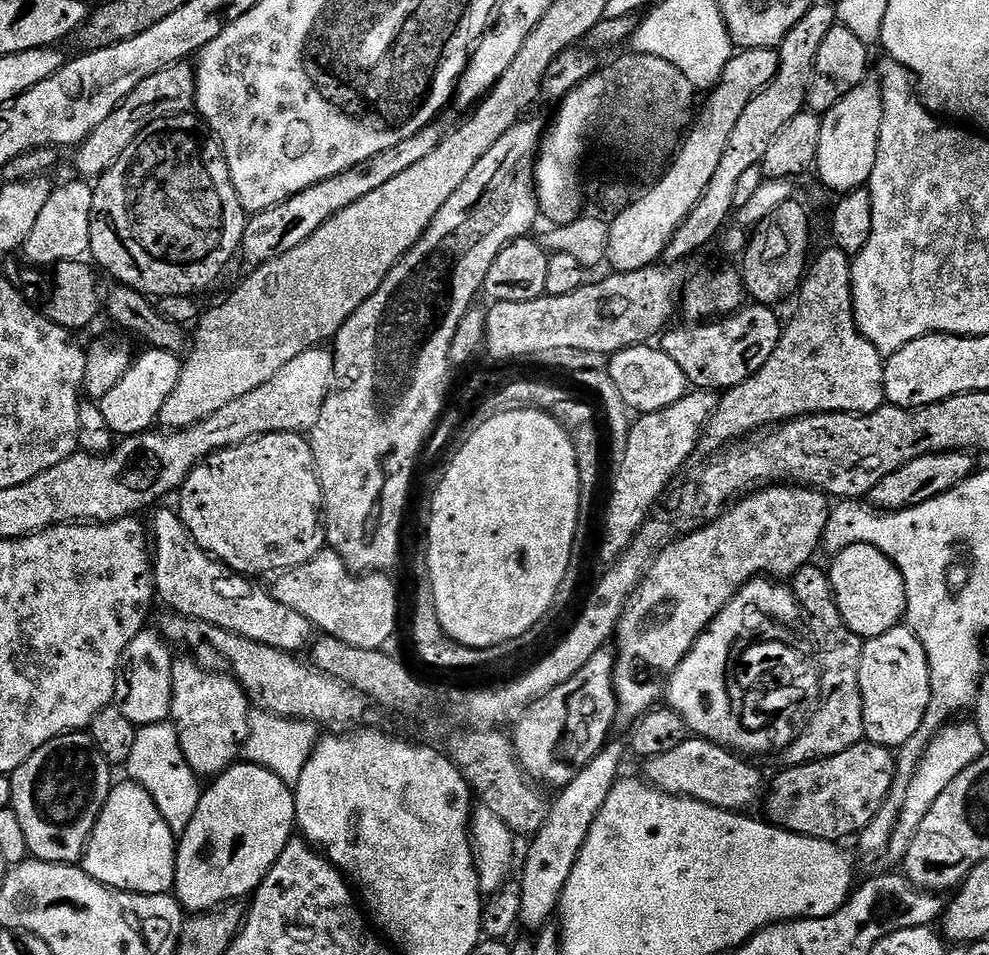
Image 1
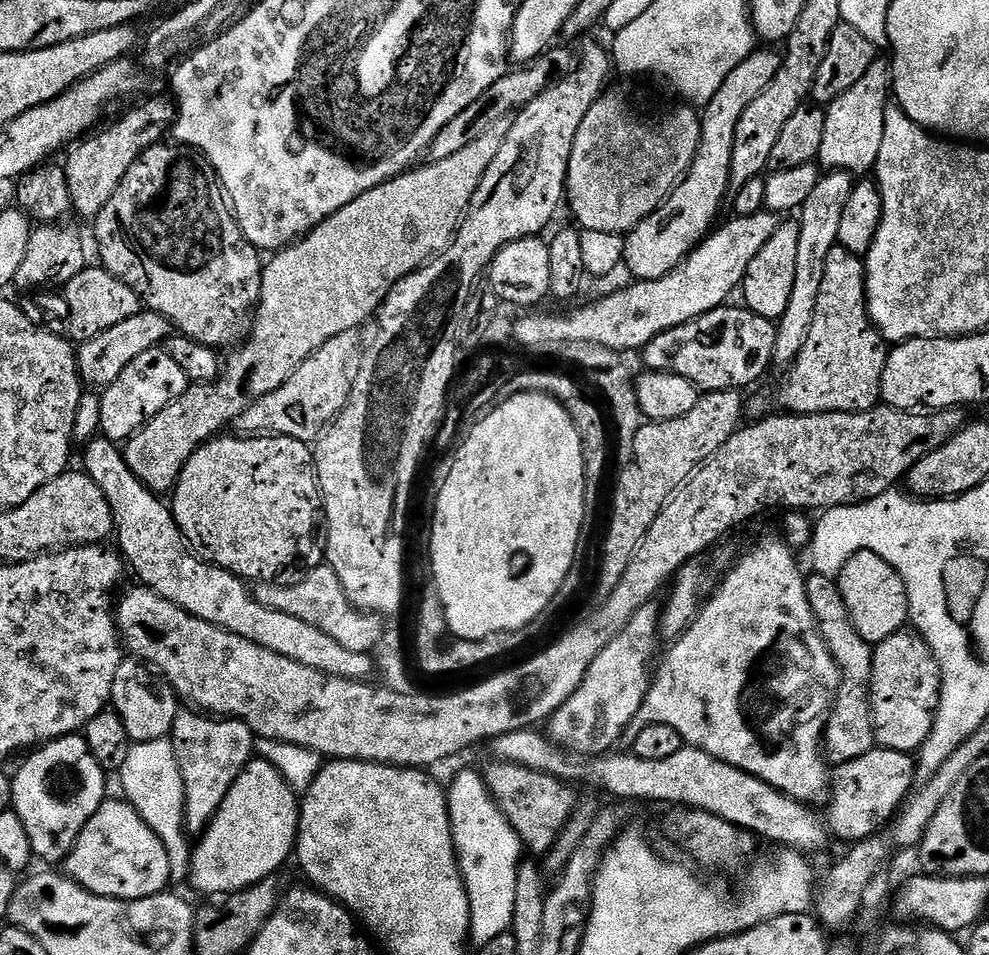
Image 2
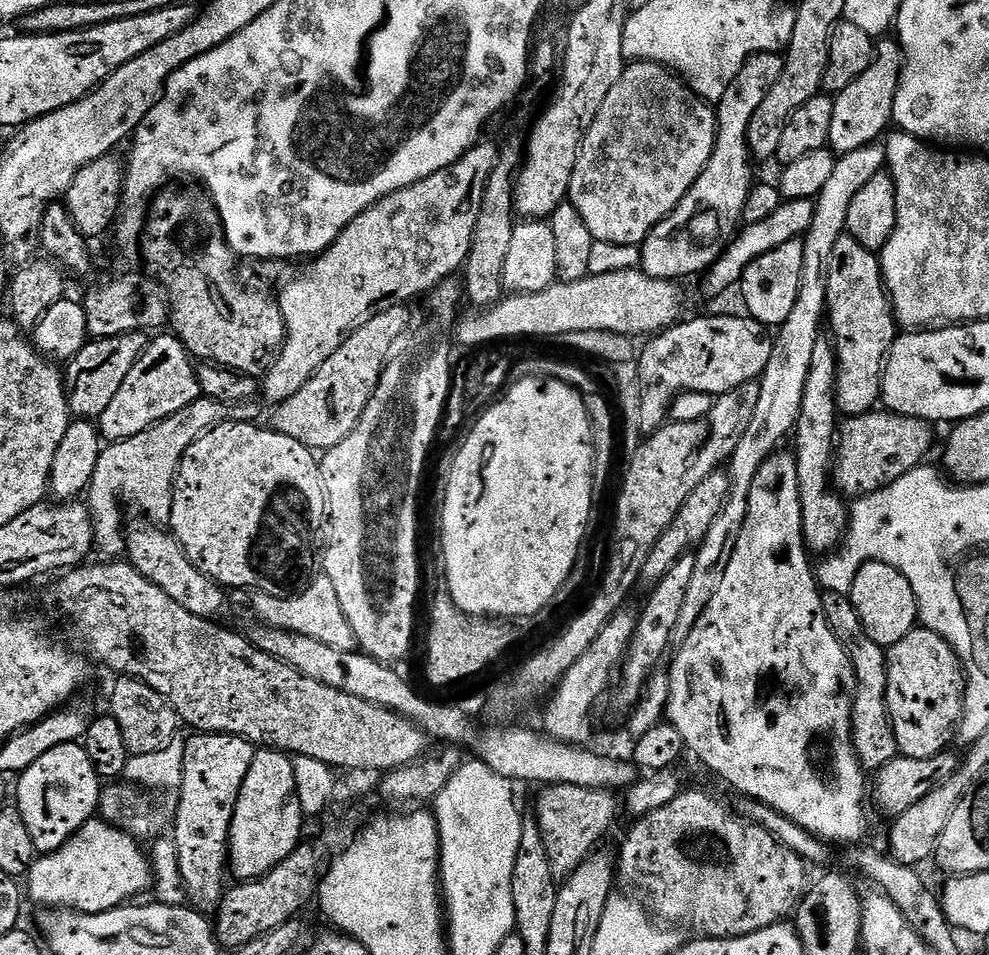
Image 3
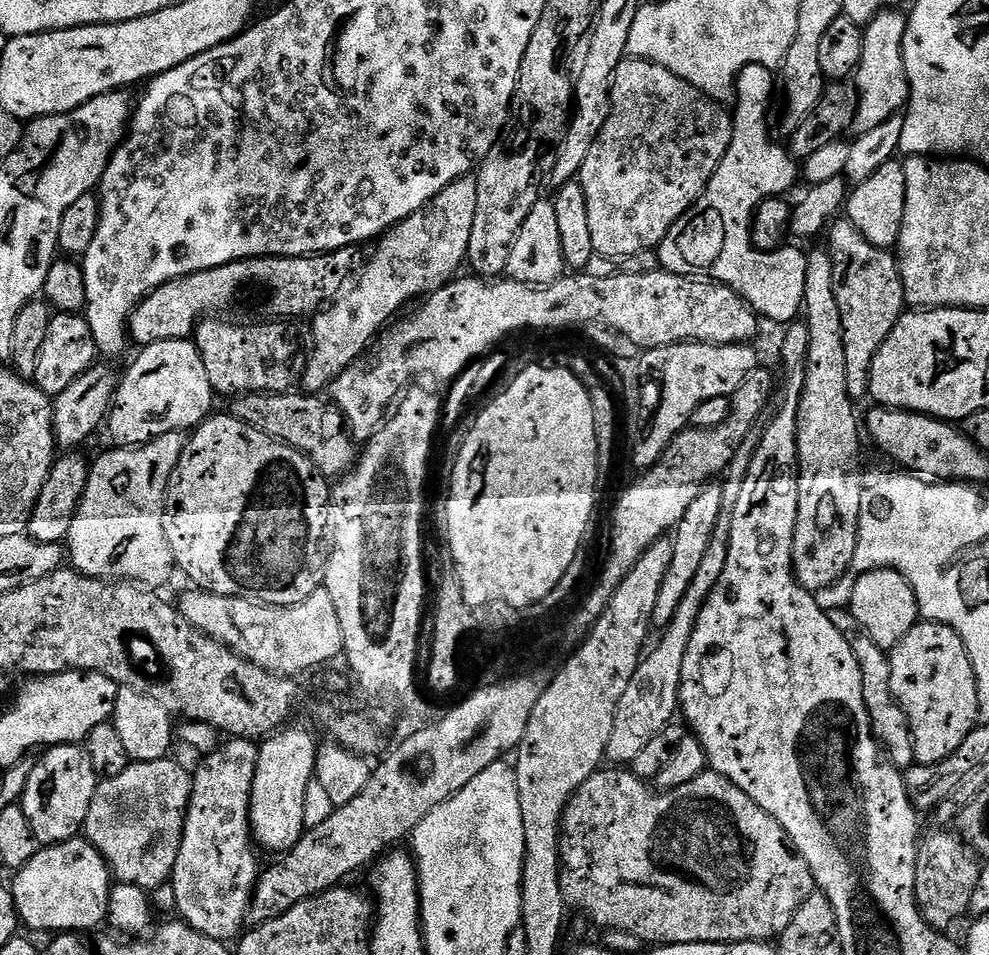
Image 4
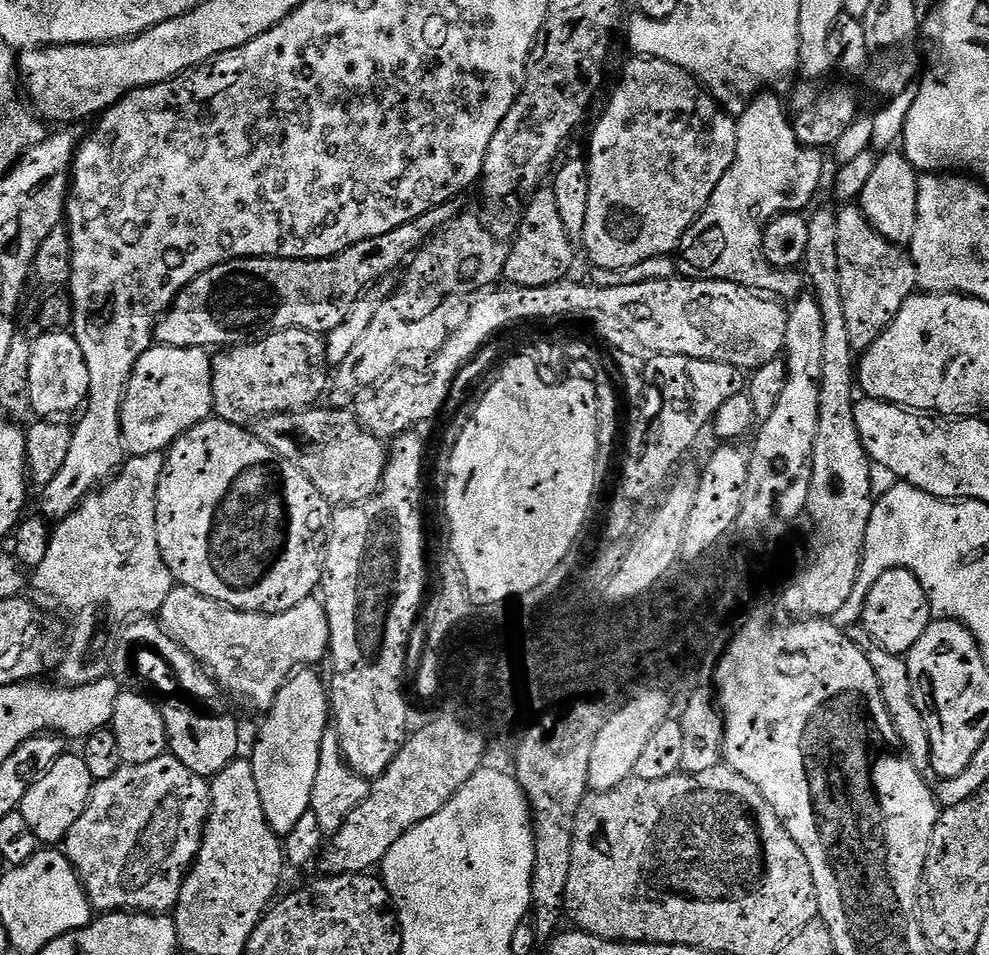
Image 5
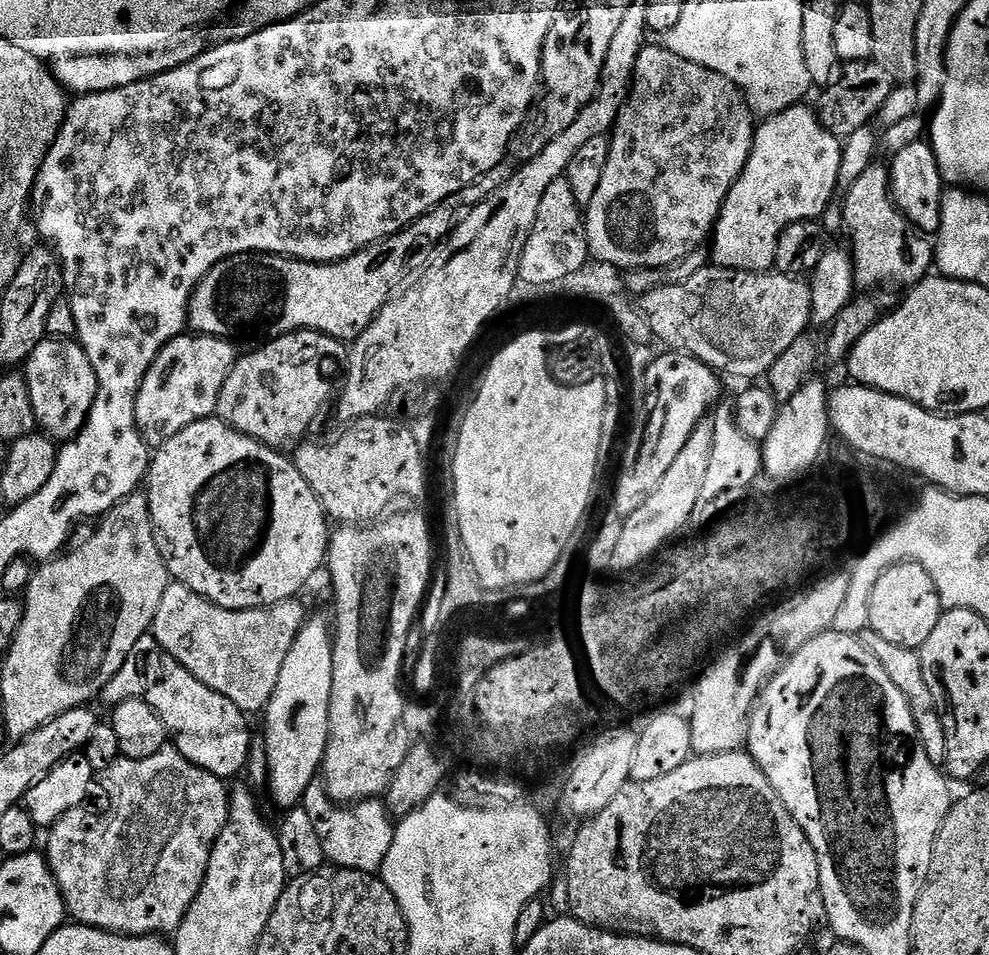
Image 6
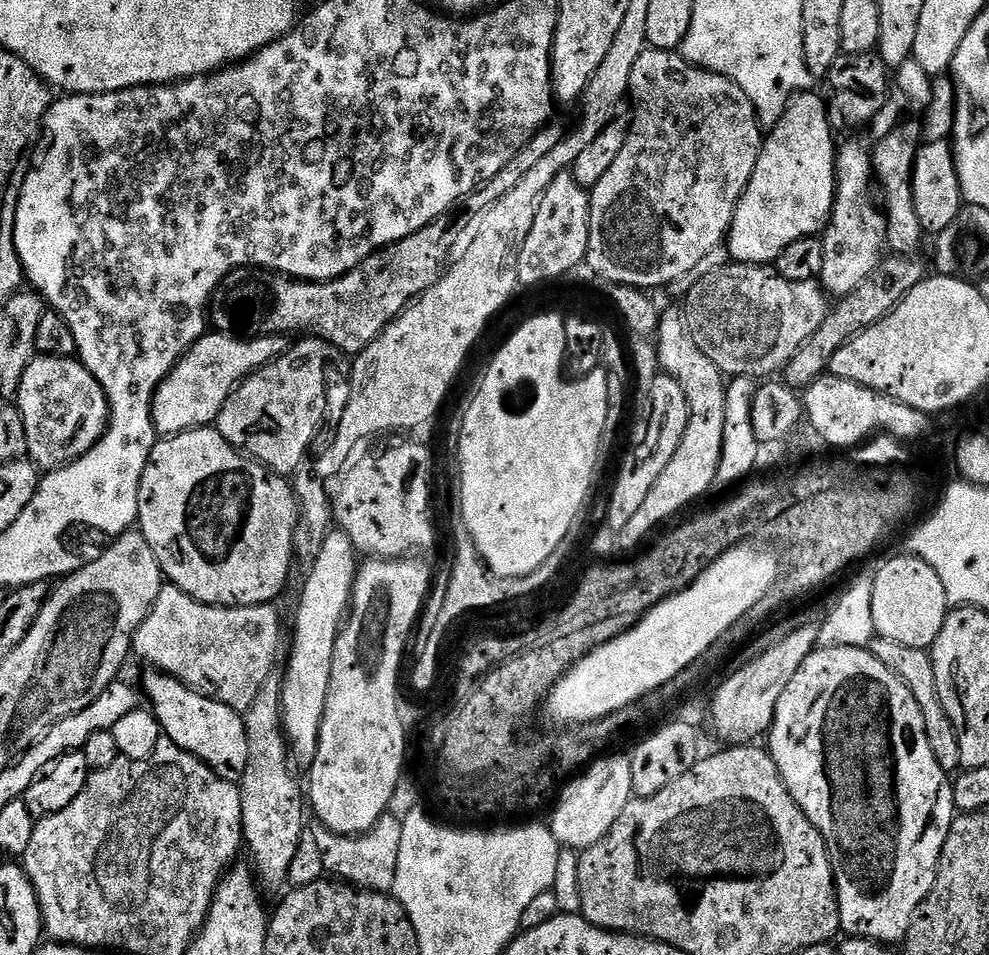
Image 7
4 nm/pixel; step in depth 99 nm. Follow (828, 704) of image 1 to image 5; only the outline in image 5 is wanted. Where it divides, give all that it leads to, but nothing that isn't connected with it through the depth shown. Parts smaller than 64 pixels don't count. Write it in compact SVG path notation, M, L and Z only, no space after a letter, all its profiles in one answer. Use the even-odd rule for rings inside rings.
M857 622L848 625L846 629L848 637L857 644L866 654L870 666L874 666L874 674L878 674L878 686L882 686L882 698L886 702L886 708L890 710L890 716L895 722L904 748L911 756L917 770L927 773L932 767L932 755L930 754L930 734L924 721L924 713L916 707L914 690L910 686L910 670L904 656L895 656L888 652L878 641L865 630L863 623Z

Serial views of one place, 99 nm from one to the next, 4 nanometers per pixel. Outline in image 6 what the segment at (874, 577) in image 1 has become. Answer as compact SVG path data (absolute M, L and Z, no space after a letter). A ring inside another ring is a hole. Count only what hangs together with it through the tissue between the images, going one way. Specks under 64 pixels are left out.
M895 564L893 568L887 568L884 571L882 578L878 578L878 582L874 586L874 594L870 594L868 628L882 634L882 638L886 638L886 642L894 642L898 646L918 650L926 642L926 638L930 638L934 626L938 626L941 615L942 609L938 590L934 586L934 578L930 578L930 574L926 574L926 570L922 570L922 566L917 564Z

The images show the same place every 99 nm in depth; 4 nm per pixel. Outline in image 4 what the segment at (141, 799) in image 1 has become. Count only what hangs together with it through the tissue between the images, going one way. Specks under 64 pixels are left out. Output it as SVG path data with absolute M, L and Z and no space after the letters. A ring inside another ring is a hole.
M86 838L67 840L61 844L49 844L41 847L15 873L16 881L10 884L16 910L20 913L23 927L37 928L48 934L84 934L87 928L96 928L108 918L110 899L110 869L100 849L95 848Z

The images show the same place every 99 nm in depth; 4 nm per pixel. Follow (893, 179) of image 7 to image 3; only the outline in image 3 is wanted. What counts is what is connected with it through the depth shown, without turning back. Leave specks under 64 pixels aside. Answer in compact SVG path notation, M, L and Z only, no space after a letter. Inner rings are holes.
M840 236L830 250L826 265L824 289L828 295L826 324L832 327L831 343L836 354L836 406L845 417L861 416L873 411L880 400L880 378L884 375L884 362L888 349L898 335L898 325L892 315L888 289L884 286L884 276L880 273L880 258L877 253L866 250L852 236Z

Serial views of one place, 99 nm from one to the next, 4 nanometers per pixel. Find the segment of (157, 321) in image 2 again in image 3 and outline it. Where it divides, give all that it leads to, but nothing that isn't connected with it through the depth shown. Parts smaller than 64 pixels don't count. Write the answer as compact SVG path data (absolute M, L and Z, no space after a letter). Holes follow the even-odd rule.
M127 332L110 338L89 339L84 349L74 359L67 361L64 387L68 396L68 410L73 417L95 421L104 413L114 394L118 394L126 374L148 347L149 337L143 332Z

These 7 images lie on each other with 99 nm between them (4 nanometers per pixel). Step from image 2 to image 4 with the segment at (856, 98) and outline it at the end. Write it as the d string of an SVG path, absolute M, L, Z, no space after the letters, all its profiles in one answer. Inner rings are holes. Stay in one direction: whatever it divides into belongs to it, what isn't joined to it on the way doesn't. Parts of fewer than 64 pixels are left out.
M892 11L880 12L863 29L862 58L854 73L858 106L850 127L856 136L866 134L866 130L874 130L874 126L882 126L882 122L899 113L908 103L908 75L904 65L904 35L908 17L903 11Z

